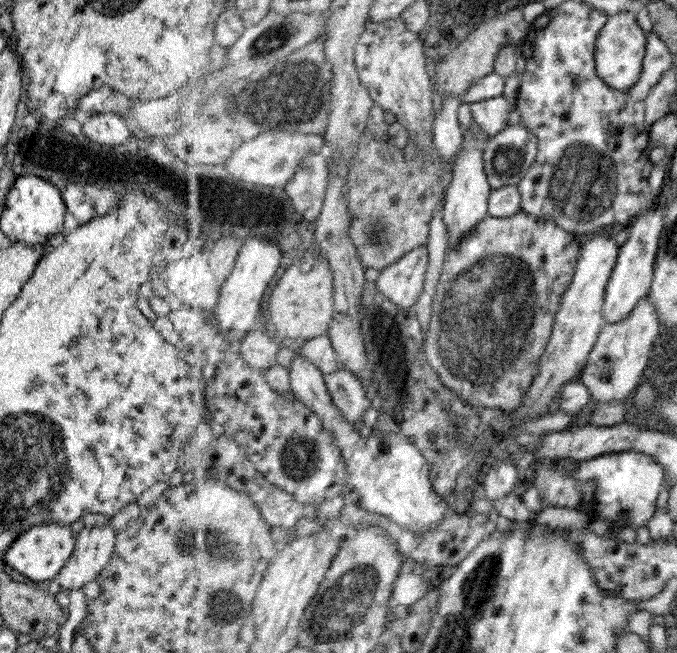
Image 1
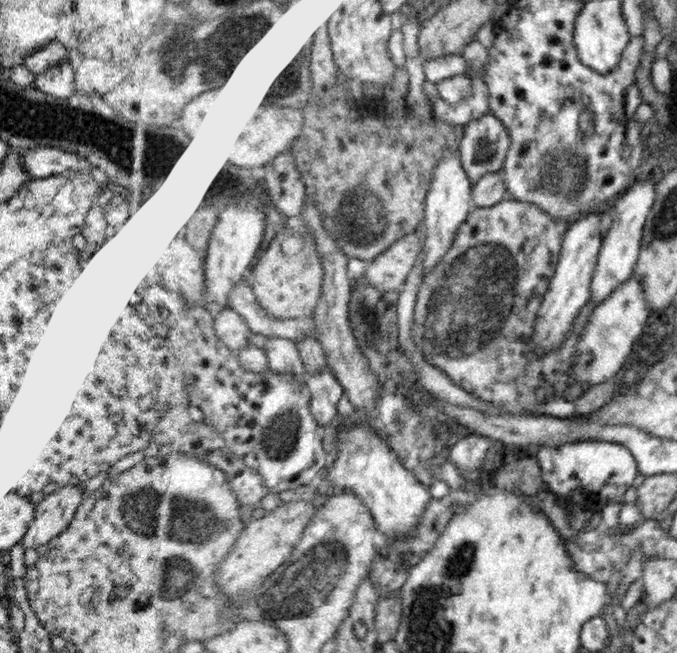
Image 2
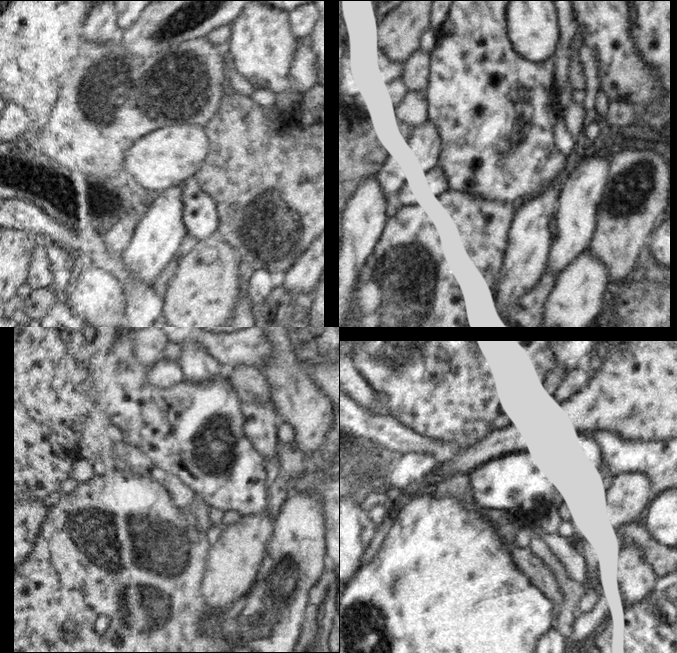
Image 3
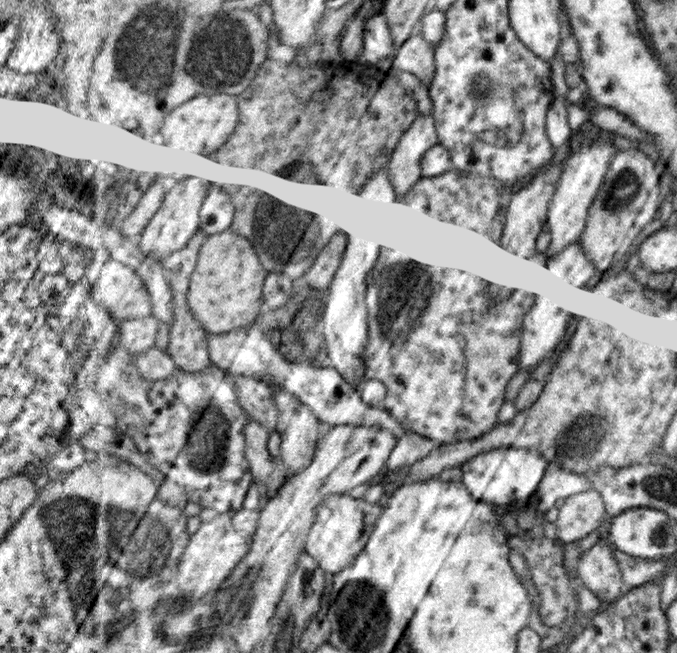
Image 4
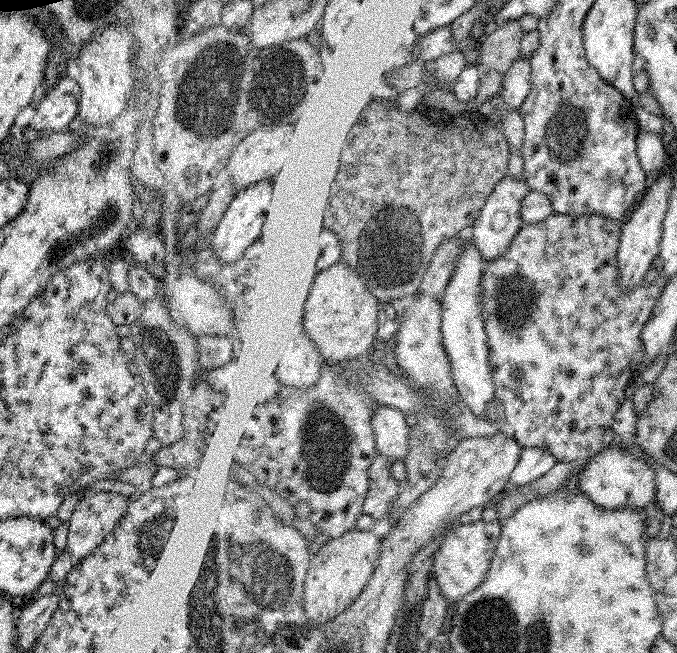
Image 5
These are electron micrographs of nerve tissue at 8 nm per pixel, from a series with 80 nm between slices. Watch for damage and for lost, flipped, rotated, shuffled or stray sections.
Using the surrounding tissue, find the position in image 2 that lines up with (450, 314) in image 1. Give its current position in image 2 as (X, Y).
(431, 302)

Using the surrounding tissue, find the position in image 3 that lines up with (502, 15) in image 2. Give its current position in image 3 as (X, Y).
(441, 18)

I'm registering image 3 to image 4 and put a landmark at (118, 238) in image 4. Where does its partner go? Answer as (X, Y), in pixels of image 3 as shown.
(103, 244)

